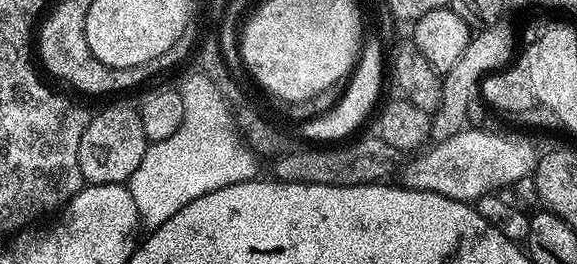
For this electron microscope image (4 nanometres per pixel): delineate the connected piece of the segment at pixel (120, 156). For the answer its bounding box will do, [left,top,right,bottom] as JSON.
[79,107,149,183]

